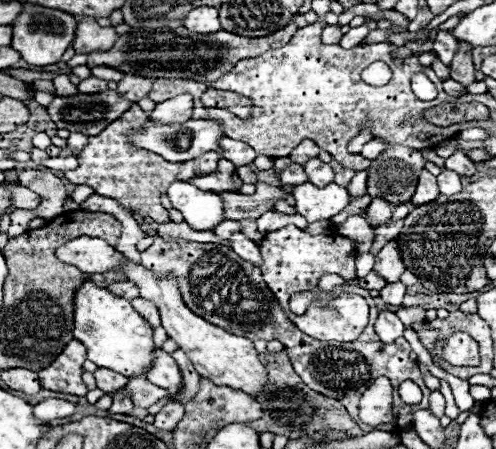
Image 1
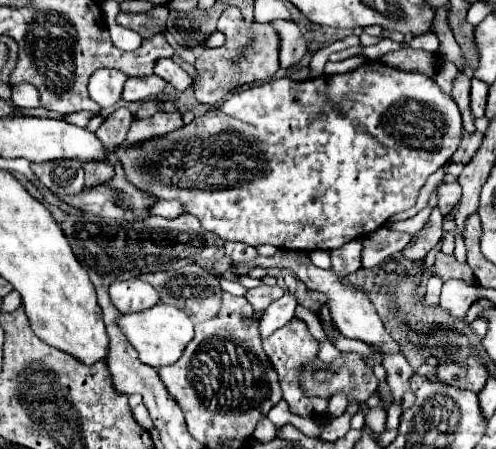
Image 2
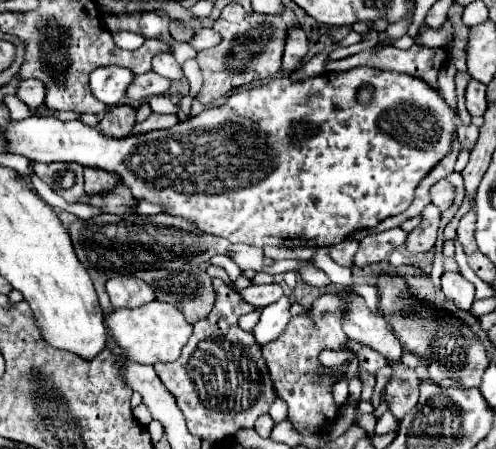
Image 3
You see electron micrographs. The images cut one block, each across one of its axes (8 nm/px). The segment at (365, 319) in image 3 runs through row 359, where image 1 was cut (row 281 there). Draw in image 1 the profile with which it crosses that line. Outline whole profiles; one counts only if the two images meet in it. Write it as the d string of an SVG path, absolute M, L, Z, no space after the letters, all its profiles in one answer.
M390 240L376 256L374 272L382 276L386 282L400 282L400 276L404 274L404 264L400 260L400 250L396 246L396 240Z

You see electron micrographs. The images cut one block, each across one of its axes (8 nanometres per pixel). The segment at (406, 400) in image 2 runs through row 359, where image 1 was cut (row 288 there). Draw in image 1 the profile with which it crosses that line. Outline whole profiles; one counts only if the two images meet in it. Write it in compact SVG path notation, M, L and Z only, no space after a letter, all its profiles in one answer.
M396 282L396 284L386 284L382 290L380 290L380 298L390 304L390 306L402 306L402 298L406 294L406 286L402 282Z

